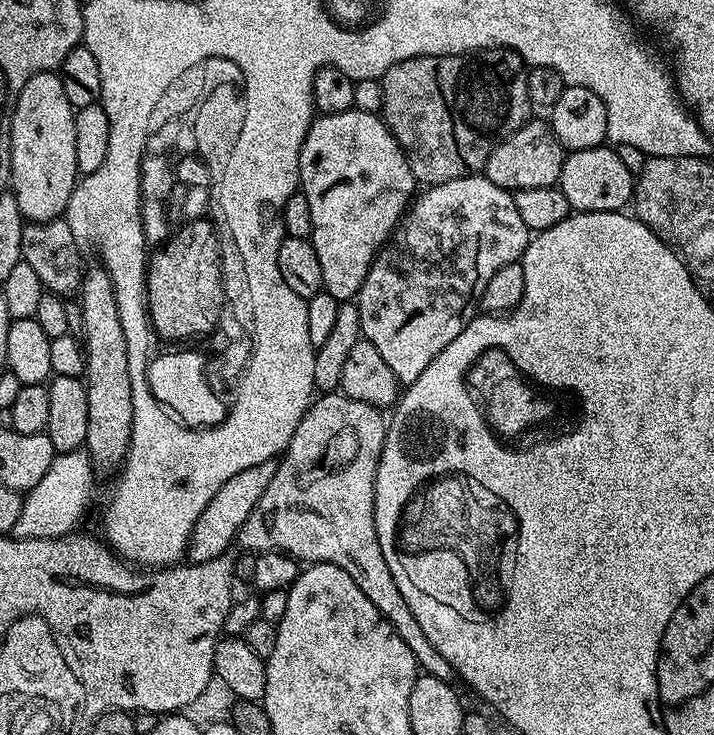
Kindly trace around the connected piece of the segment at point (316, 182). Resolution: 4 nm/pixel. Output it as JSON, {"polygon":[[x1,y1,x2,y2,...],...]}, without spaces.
{"polygon":[[351,108,345,112,330,114,329,116,320,114,313,119,311,126,308,128,306,138,300,147,299,191,304,192,306,194,306,202,310,202,310,222,312,223,312,234,310,239,314,246,314,250,318,250,318,263,322,266,324,291,329,292,335,300,348,302,360,293,360,287,366,278,366,274,370,270,372,261,375,260,376,255,380,253,380,249,388,243,389,236,395,233,396,225,400,223,406,209,409,207,410,201,413,199,414,193,417,191,417,188,418,185,414,178,414,174,408,165,408,159,404,157,404,152,398,146,398,142,394,138,392,131,377,113,363,112,357,108]]}

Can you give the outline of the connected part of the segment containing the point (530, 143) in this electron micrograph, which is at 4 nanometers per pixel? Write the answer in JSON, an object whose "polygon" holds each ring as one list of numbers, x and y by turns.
{"polygon":[[536,118,529,119,517,132,503,137,490,154,483,175,494,186,507,188,515,194,518,190,530,190,534,186,559,185,566,150,556,141,556,136,547,123]]}

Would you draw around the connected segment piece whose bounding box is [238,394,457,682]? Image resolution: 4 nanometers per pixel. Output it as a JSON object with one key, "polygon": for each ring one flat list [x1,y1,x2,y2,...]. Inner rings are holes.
{"polygon":[[324,394,313,403,308,413,302,418,294,438,288,443,286,451,279,457,277,473,266,487,262,498,258,499,253,512,242,523,238,531,240,544,252,554,261,552,284,552,287,556,295,556,297,561,308,564,337,564,378,606,378,614,394,626,398,638,410,646,410,654,414,654,417,665,427,675,442,678,449,682,457,679,456,671,430,646,430,638,422,634,422,626,414,618,410,606,406,606,406,598,402,598,402,590,398,590,398,582,394,582,394,574,390,574,390,566,386,562,386,554,382,554,382,546,378,546,378,534,374,526,374,494,376,493,376,464,384,449,386,420,377,409,366,402,351,400,343,394]]}

